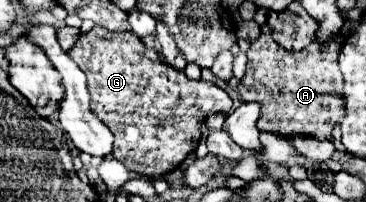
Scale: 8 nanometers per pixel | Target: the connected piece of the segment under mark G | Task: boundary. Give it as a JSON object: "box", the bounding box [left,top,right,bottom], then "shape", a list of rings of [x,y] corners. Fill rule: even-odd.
{"box":[68,25,232,181],"shape":[[[96,25],[92,31],[80,35],[68,55],[88,77],[88,91],[94,101],[94,113],[114,133],[114,159],[118,159],[128,171],[134,171],[150,181],[172,173],[186,159],[186,155],[198,147],[202,137],[200,121],[204,117],[216,111],[232,111],[232,99],[224,89],[210,81],[188,79],[184,71],[172,69],[172,65],[164,63],[156,49],[146,49],[144,43],[130,31],[112,33]]]}

